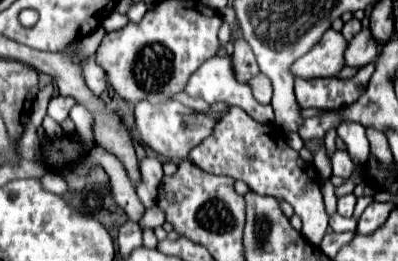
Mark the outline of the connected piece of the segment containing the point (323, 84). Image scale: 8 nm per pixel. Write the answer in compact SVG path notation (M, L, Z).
M375 61L361 67L351 79L295 79L295 97L303 109L341 109L351 105L367 87L367 81L375 69Z

